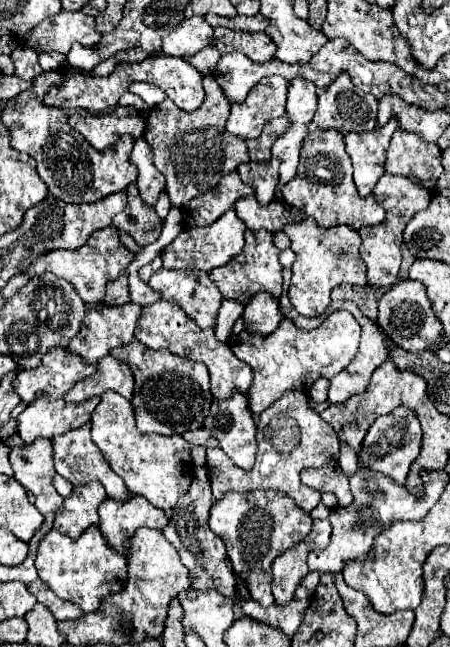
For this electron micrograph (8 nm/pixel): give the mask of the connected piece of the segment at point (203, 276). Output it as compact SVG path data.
M160 269L156 271L148 285L160 293L162 299L172 301L184 309L184 313L200 327L200 329L212 329L218 319L218 309L222 305L222 295L218 287L208 279L208 273L204 271L168 271Z

